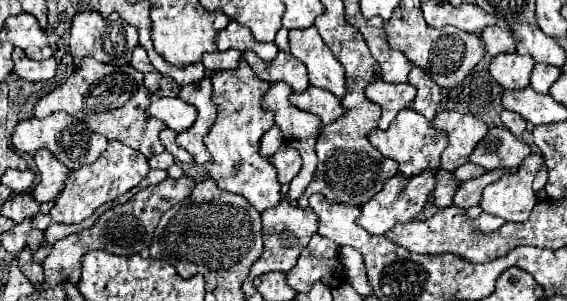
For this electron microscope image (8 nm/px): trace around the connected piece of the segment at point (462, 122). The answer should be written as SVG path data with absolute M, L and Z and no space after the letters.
M439 112L431 124L447 134L449 144L441 156L441 168L449 172L469 162L469 154L473 152L475 144L489 130L483 120L459 112Z

